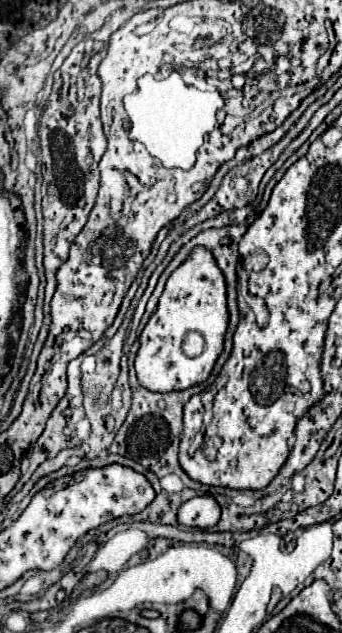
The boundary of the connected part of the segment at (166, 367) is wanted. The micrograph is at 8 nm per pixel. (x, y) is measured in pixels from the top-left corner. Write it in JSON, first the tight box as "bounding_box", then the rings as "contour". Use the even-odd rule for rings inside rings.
{"bounding_box":[135,248,227,392],"contour":[[[195,248],[191,256],[169,276],[159,306],[141,332],[141,348],[135,358],[139,384],[153,392],[185,390],[207,380],[217,356],[223,352],[223,336],[227,330],[227,296],[225,278],[215,264],[215,258],[205,248]],[[189,332],[199,332],[205,338],[203,354],[189,358],[183,354],[183,340]]]}

